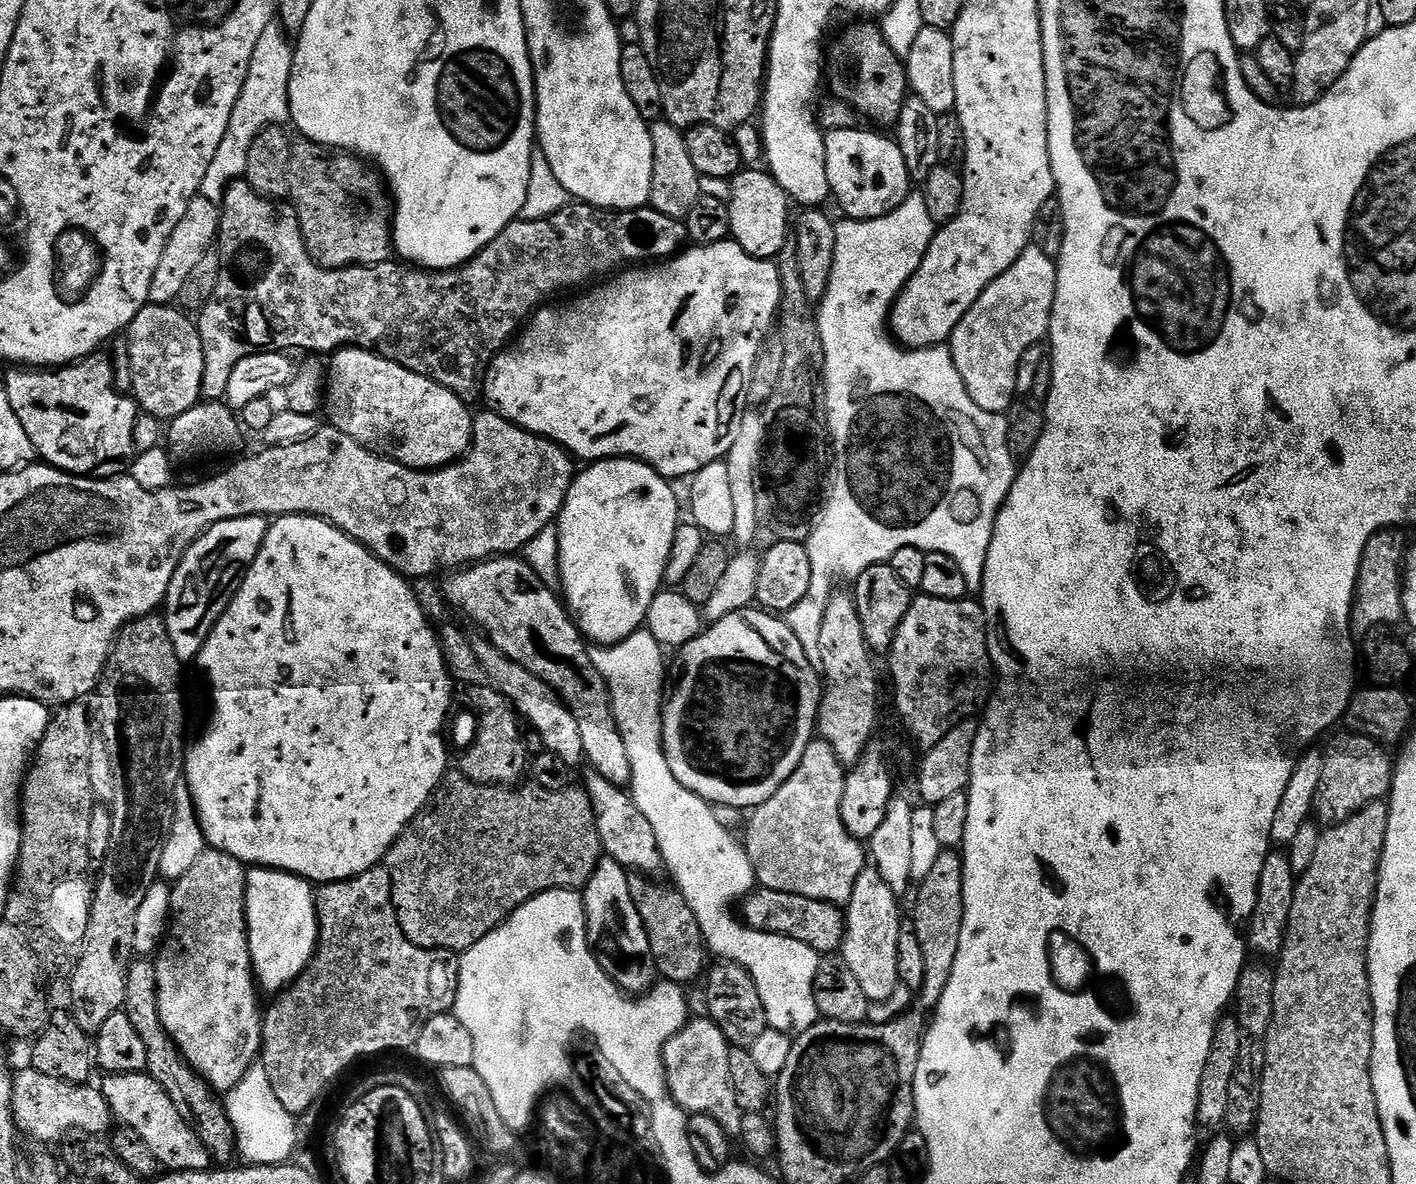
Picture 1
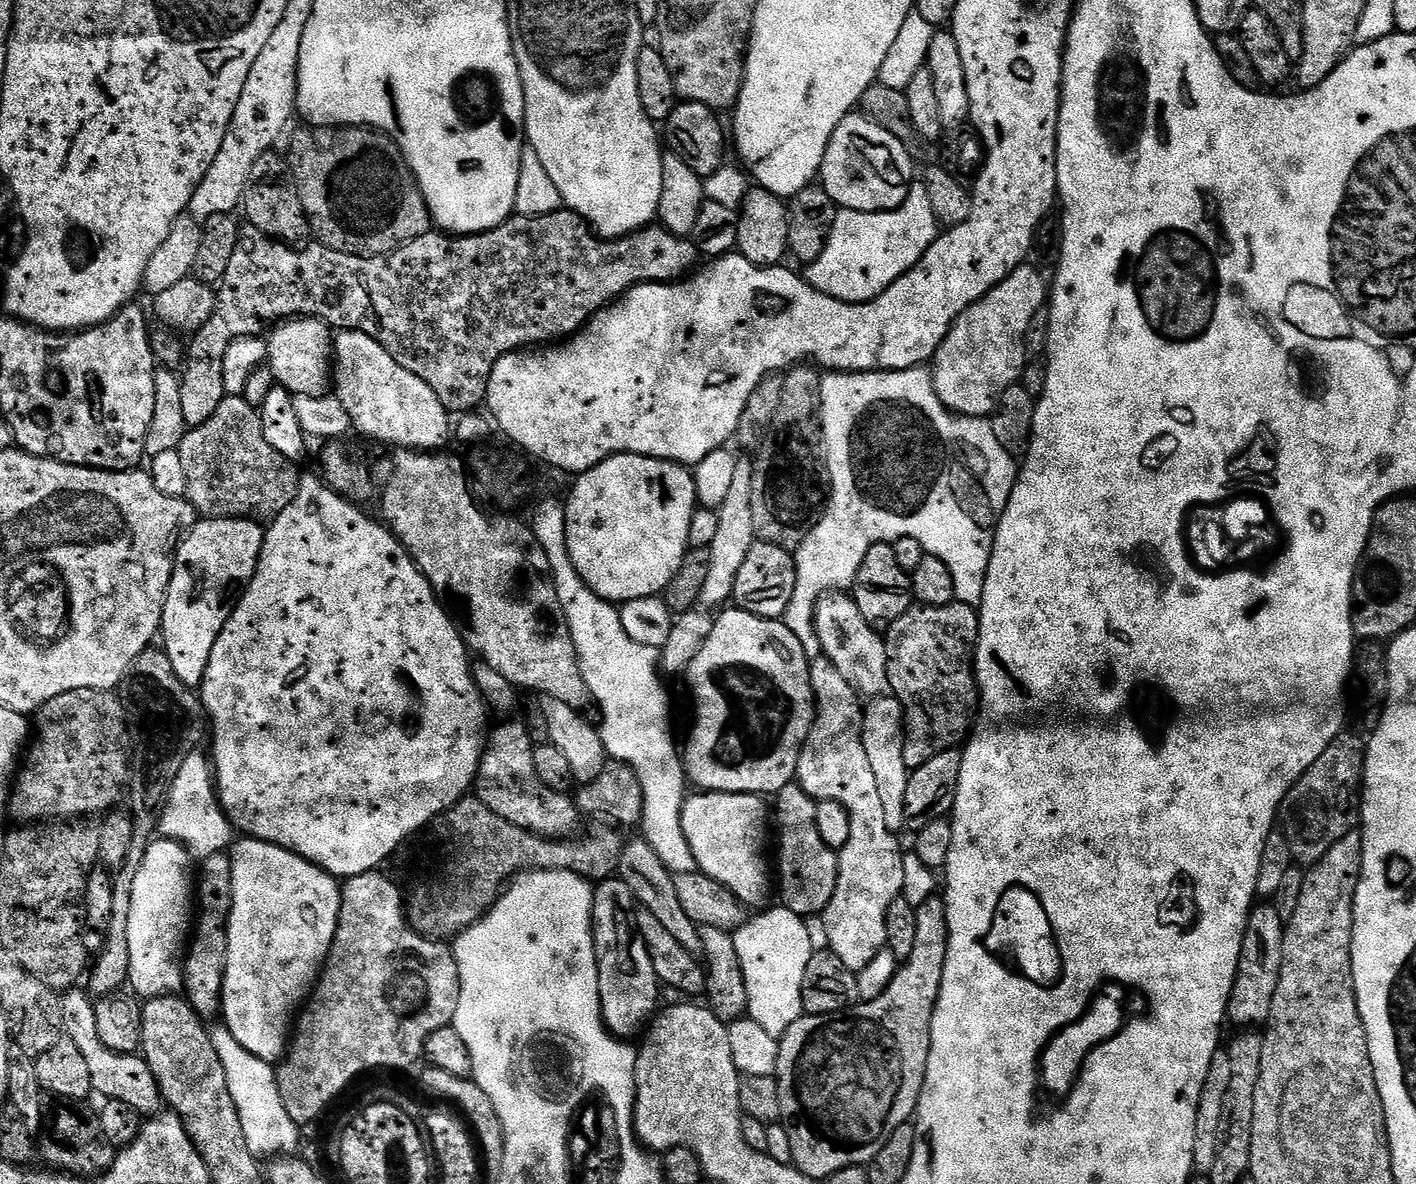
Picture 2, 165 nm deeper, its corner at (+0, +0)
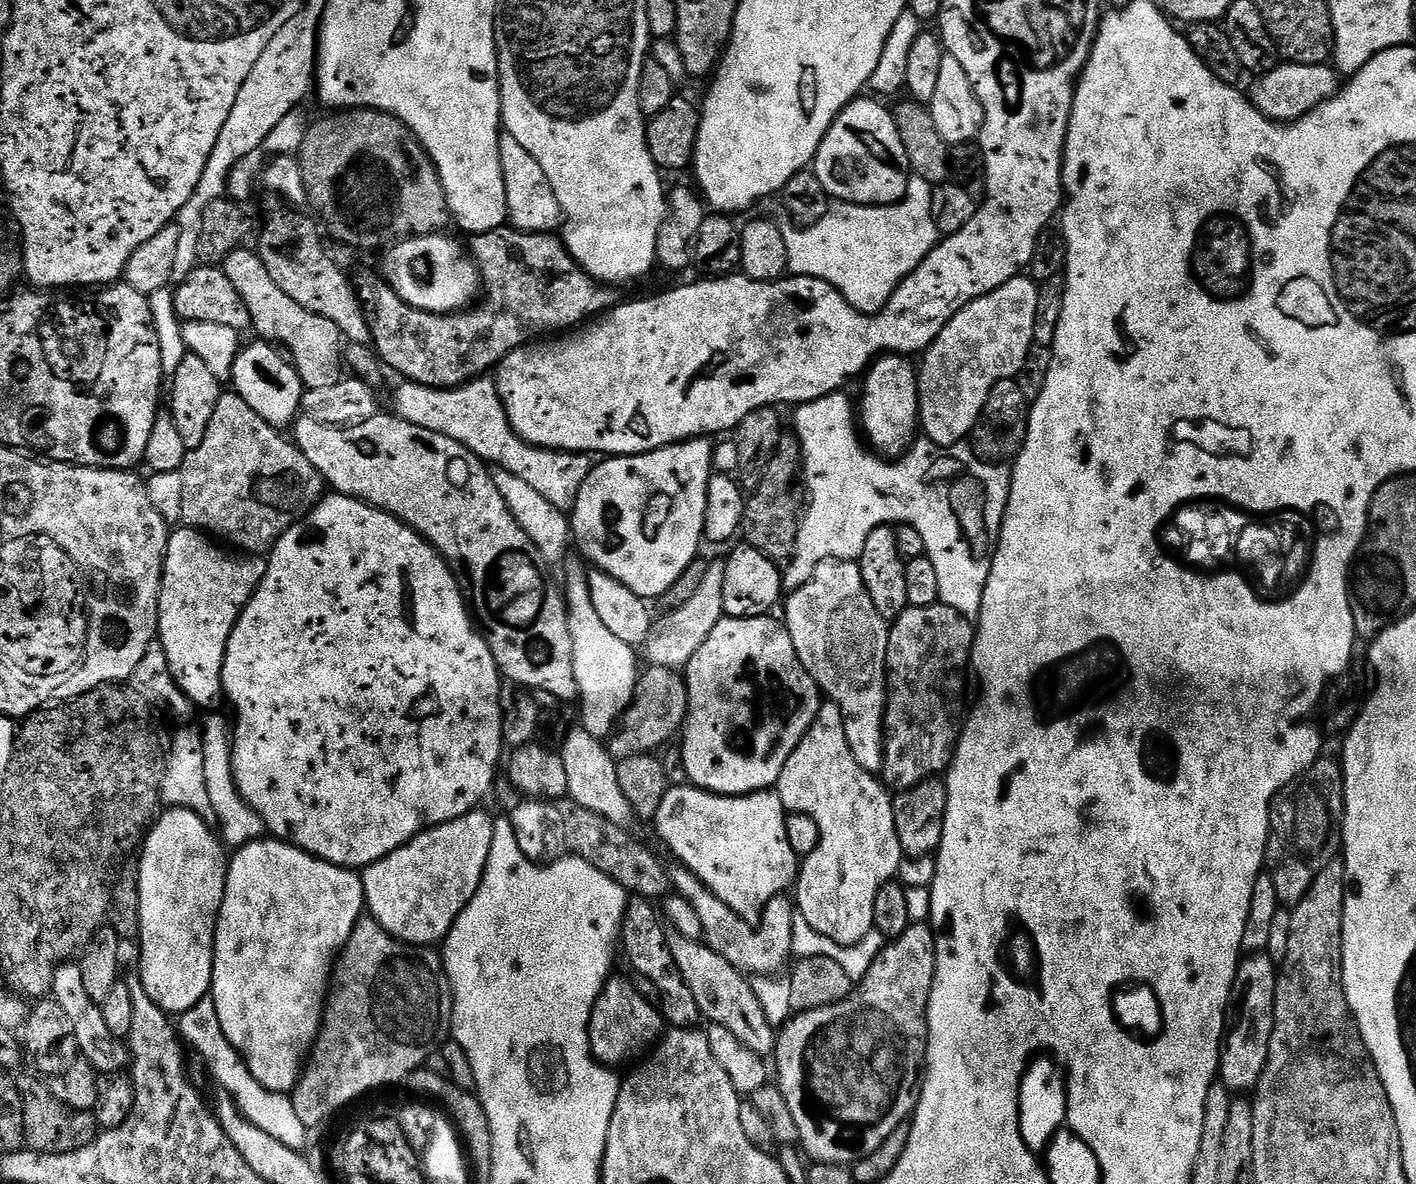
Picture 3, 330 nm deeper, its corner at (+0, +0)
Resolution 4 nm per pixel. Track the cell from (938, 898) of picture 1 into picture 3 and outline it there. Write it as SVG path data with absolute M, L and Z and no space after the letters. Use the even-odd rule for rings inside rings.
M914 922L897 940L885 943L882 954L874 958L874 966L866 974L866 978L859 981L853 987L852 992L842 1002L834 1006L822 1006L822 1010L810 1010L793 1015L788 1023L779 1029L776 1037L776 1051L774 1072L780 1075L778 1087L790 1106L790 1114L794 1114L794 1122L798 1126L800 1135L799 1147L809 1156L809 1161L821 1164L822 1162L834 1162L835 1164L847 1164L849 1166L856 1161L866 1158L873 1150L878 1150L886 1138L890 1138L899 1124L905 1123L915 1113L916 1102L920 1098L922 1087L922 1069L926 1064L928 1054L928 1003L934 986L934 974L936 973L936 934L931 927L924 922Z

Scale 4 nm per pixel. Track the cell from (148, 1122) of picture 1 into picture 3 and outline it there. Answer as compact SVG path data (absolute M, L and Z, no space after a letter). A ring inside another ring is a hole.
M65 961L55 968L52 979L51 997L66 1010L66 1015L70 1018L70 1026L74 1026L74 1038L79 1055L94 1066L94 1070L100 1076L109 1076L115 1072L124 1072L131 1065L132 1053L128 1050L128 1045L123 1039L114 1034L110 1034L110 1029L106 1027L106 1021L102 1019L100 1005L90 998L83 989L82 970L79 963Z

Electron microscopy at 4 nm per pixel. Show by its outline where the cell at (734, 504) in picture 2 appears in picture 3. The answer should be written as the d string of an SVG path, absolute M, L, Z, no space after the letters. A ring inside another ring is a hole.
M709 563L706 578L702 578L702 586L692 595L686 606L678 606L678 610L664 612L653 623L648 639L642 645L642 656L648 659L647 663L653 668L687 669L690 658L698 654L698 646L710 638L710 630L718 626L720 620L725 619L722 606L722 578L724 577L723 563Z

